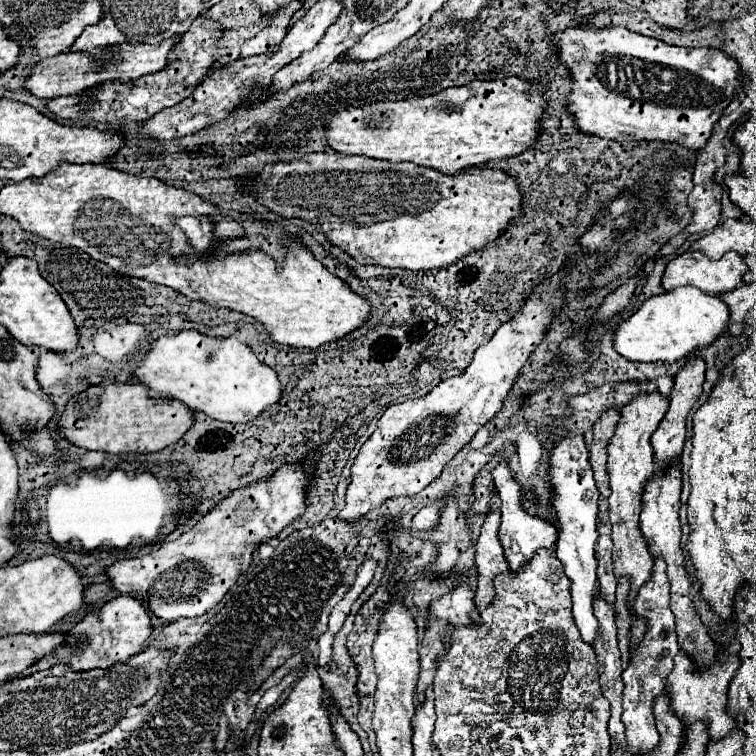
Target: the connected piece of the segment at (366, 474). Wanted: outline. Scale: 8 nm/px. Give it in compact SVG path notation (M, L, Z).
M567 272L555 274L533 290L523 308L495 336L475 350L473 362L461 376L439 382L427 396L389 406L379 418L377 430L363 444L351 466L351 484L347 488L347 504L339 518L353 520L393 496L413 496L429 486L447 466L447 462L485 426L503 406L507 392L513 386L521 366L543 340L551 318L563 302L561 278Z

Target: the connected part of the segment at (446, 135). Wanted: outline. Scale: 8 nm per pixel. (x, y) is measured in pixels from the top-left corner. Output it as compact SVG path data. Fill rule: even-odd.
M521 78L471 82L459 88L447 88L433 96L409 96L400 101L379 101L361 108L345 108L337 112L325 126L325 142L339 154L363 154L367 158L389 162L413 162L417 166L435 168L443 174L455 174L471 166L481 166L493 158L509 158L523 152L535 142L539 122L547 100L541 94L537 82Z

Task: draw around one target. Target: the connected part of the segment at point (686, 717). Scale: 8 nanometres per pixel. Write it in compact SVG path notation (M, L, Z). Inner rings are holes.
M679 650L679 654L675 656L675 668L673 672L667 676L667 686L663 690L665 696L671 698L671 712L675 712L685 728L689 724L693 724L695 720L707 720L709 722L709 740L719 740L725 738L733 728L735 728L735 720L731 720L731 714L727 712L727 688L731 678L735 676L737 668L739 668L741 660L737 654L717 654L715 664L707 670L707 672L695 672L695 664L691 664L691 658Z

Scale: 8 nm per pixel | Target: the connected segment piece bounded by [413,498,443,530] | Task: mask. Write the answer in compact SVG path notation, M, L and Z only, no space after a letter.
M443 498L425 506L415 518L413 518L413 530L431 530L439 520L439 508L443 506Z

